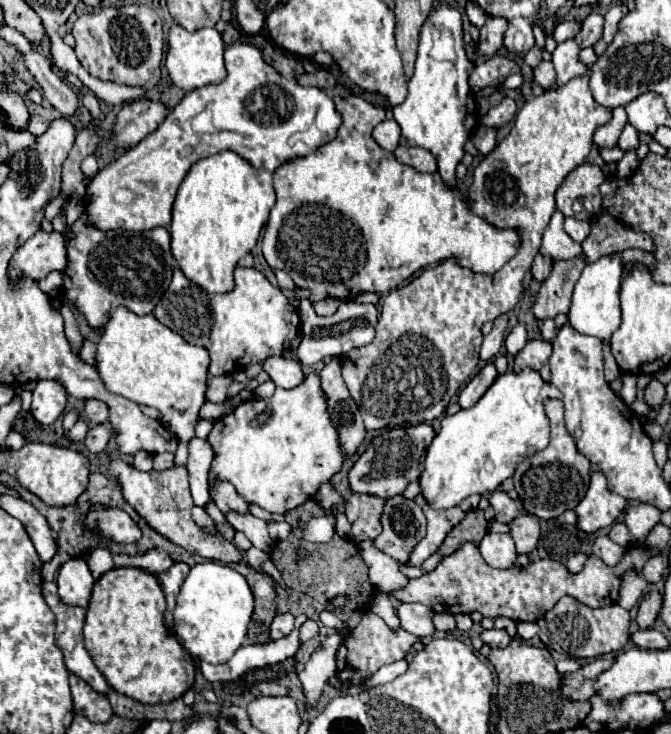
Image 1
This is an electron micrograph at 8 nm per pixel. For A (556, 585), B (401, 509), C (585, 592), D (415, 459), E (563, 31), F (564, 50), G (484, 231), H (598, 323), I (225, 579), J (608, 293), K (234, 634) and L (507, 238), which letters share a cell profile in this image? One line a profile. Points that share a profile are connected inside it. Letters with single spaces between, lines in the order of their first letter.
A C
B
D
E
F
G L
H J
I K

